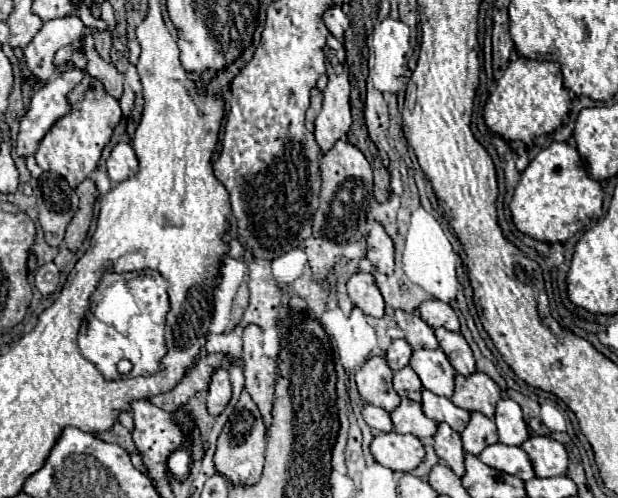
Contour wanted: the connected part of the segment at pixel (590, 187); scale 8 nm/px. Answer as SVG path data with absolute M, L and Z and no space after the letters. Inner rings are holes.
M552 142L522 172L510 202L510 212L522 234L546 244L564 244L602 216L602 198L602 186L588 176L578 150L568 142Z

